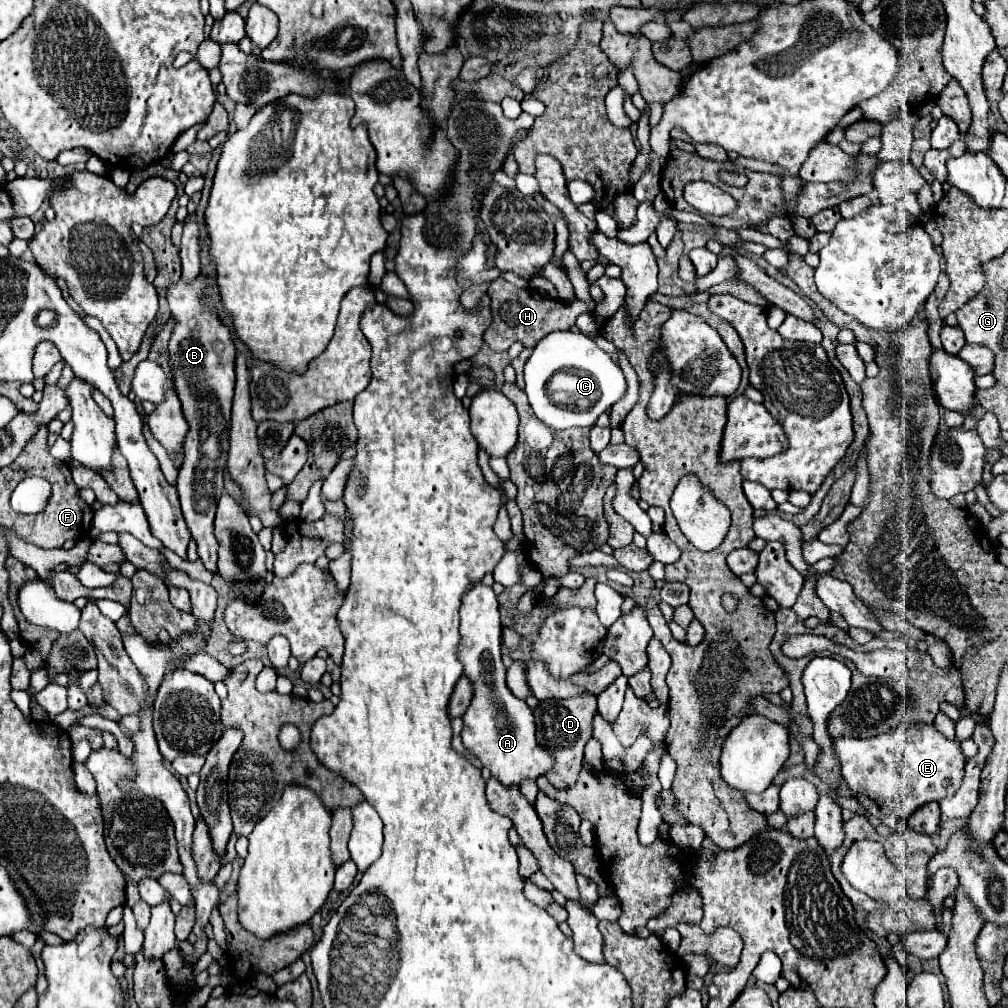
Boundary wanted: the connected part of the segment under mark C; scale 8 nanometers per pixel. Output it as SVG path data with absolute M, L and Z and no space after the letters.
M570 330L550 332L536 344L536 348L524 368L524 380L526 380L526 394L528 394L534 414L546 426L550 426L554 430L564 430L564 428L574 428L574 426L592 428L596 424L598 416L602 412L610 410L612 404L616 404L626 392L626 378L624 378L620 366L604 350L600 350L594 340L590 340L584 334L570 332Z

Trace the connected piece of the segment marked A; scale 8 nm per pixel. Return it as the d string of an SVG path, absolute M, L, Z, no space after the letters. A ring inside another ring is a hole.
M474 584L462 600L460 608L460 646L458 660L464 666L464 676L474 684L474 700L462 714L464 746L490 770L492 778L504 786L516 786L524 780L538 780L554 766L554 758L540 748L536 740L534 714L526 700L516 698L506 686L506 666L502 662L502 624L498 600L490 586Z

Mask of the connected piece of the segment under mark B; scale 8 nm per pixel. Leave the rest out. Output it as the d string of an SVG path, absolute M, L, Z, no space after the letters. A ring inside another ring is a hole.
M198 276L192 284L178 282L168 292L168 304L172 318L176 320L172 338L168 342L170 364L174 372L174 386L180 396L184 416L190 424L190 432L184 442L184 464L178 474L178 494L186 524L192 538L198 544L198 554L204 566L218 574L218 542L214 536L214 514L218 496L224 490L224 468L228 460L228 430L230 408L234 398L234 360L236 350L228 326L224 326L216 314L202 318L200 296L204 290L204 278Z

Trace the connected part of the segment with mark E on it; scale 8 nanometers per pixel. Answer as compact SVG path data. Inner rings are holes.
M900 724L900 728L866 740L840 738L834 740L834 748L858 804L890 830L908 822L920 806L954 796L962 784L966 766L960 742L944 738L934 724Z

